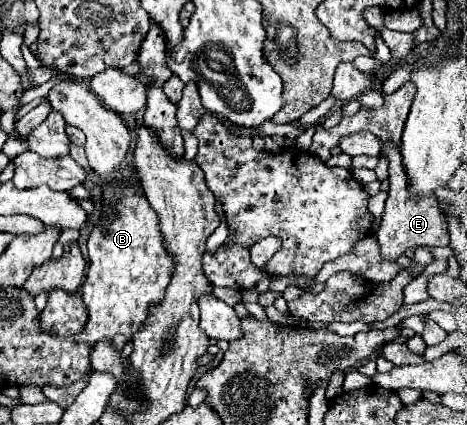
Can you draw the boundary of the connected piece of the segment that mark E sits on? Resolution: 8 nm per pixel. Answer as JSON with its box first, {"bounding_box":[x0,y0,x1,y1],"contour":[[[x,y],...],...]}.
{"bounding_box":[375,144,449,260],"contour":[[[383,144],[385,152],[389,156],[391,168],[389,168],[389,198],[385,202],[385,210],[381,216],[381,224],[379,230],[375,232],[377,242],[379,242],[379,250],[383,260],[397,260],[403,252],[407,252],[409,248],[417,248],[417,246],[447,246],[449,244],[449,232],[447,232],[447,220],[439,210],[439,202],[435,196],[425,196],[419,202],[413,202],[409,192],[407,192],[407,176],[403,172],[403,164],[401,164],[401,152],[399,148],[391,148],[389,144]]]}

